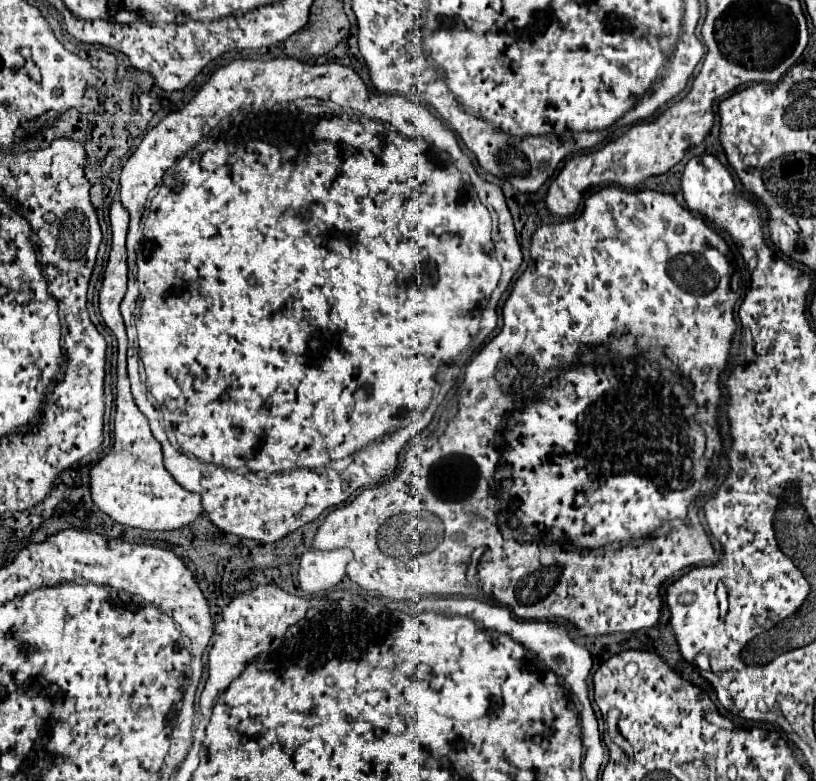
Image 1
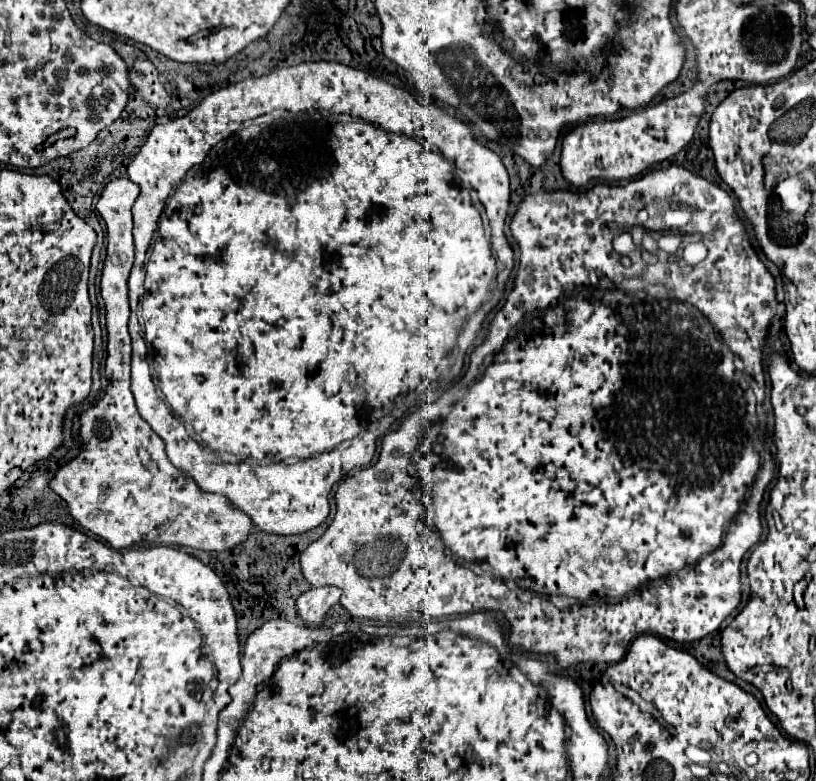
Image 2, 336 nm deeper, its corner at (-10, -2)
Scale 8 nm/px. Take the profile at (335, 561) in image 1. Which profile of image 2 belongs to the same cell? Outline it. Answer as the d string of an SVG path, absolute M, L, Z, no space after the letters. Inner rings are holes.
M322 586L322 588L310 588L302 592L296 600L298 616L306 620L310 626L318 626L324 618L324 614L338 604L342 590L336 586Z

